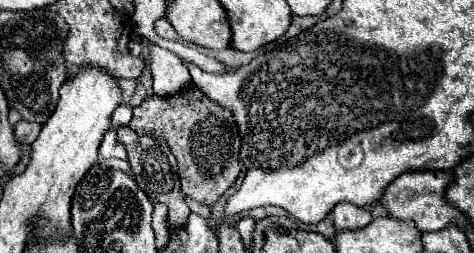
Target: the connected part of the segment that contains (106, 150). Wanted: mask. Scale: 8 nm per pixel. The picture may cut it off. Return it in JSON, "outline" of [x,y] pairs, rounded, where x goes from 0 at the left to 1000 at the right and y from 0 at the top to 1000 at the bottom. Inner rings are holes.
{"outline":[[[236,510],[224,526],[224,542],[219,542],[215,573],[211,573],[211,613],[219,628],[266,628],[266,589],[249,557],[249,542],[245,542],[245,526]]]}

